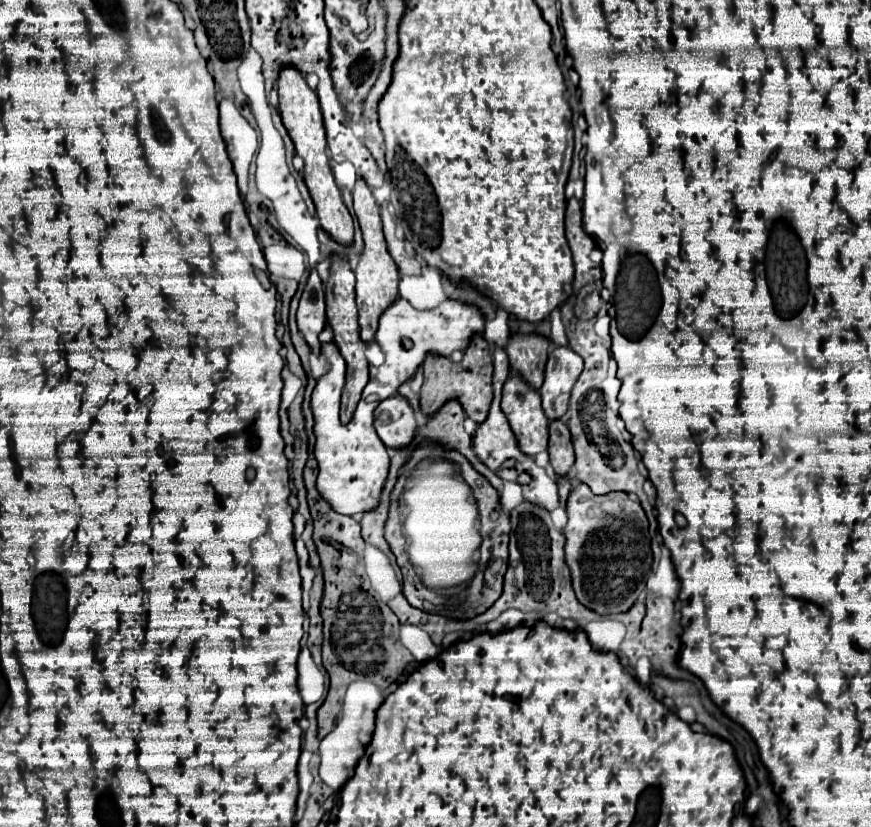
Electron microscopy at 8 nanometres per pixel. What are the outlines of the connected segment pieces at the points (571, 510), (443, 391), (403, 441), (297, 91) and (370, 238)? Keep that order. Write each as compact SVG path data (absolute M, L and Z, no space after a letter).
M577 483L567 499L567 525L563 529L565 533L565 561L571 569L573 577L573 589L579 597L579 601L601 613L601 615L611 615L611 613L621 613L627 611L643 593L645 583L647 583L647 573L651 569L651 539L649 539L649 521L645 517L645 511L641 503L635 499L629 501L629 493L615 491L615 493L605 493L605 497L599 497L591 493L591 489L583 483Z
M473 335L467 349L463 351L461 363L453 363L449 357L429 353L423 361L425 369L425 381L421 387L421 409L431 415L435 413L445 401L459 399L465 413L475 421L481 423L487 417L493 389L491 389L491 375L493 375L493 359L489 351L489 343L481 335Z
M399 393L379 401L375 409L375 429L387 447L397 449L409 445L417 429L409 401Z
M285 65L281 69L279 79L277 79L277 89L279 89L279 113L281 113L285 129L289 131L289 135L295 143L295 151L305 161L303 179L307 183L311 199L317 207L317 217L321 221L321 227L335 241L349 245L349 243L353 243L353 219L349 215L349 209L343 203L341 191L335 183L335 177L333 177L333 171L331 171L331 165L329 165L329 157L327 157L327 151L325 151L327 149L325 127L323 127L323 117L321 117L317 93L307 85L303 73L293 65Z
M357 177L355 189L353 189L353 207L355 207L355 215L359 219L361 231L363 231L363 253L359 257L359 263L355 267L355 277L357 277L357 285L355 285L355 293L357 293L357 309L359 309L359 327L361 327L361 339L363 341L371 341L375 331L377 331L377 321L379 315L391 305L391 301L397 299L399 291L397 291L397 283L399 283L399 269L395 265L395 261L391 259L385 239L383 239L383 231L381 231L381 217L379 217L379 205L375 203L375 197L369 189L369 185Z

